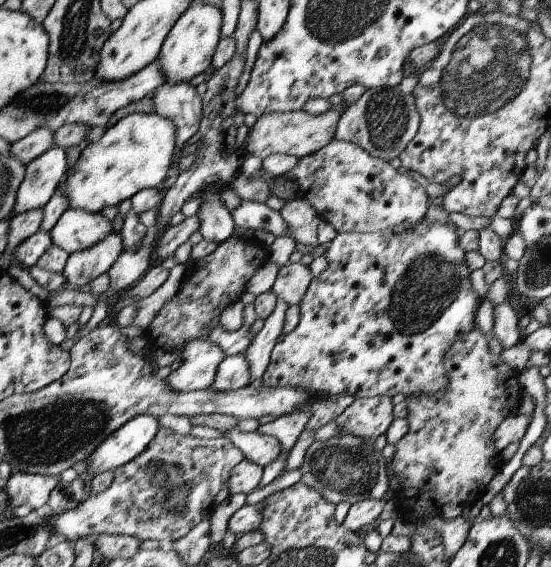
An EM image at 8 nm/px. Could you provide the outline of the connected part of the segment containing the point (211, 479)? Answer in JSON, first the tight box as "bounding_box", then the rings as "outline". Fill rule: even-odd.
{"bounding_box":[48,428,244,546],"outline":[[[158,428],[144,452],[114,468],[114,480],[102,494],[86,496],[76,508],[48,518],[52,536],[64,536],[72,544],[84,536],[132,536],[138,542],[156,540],[160,546],[168,546],[184,538],[196,524],[206,522],[222,500],[230,496],[228,476],[242,460],[244,456],[226,436],[200,440],[190,434],[178,436],[166,428]],[[158,472],[164,474],[164,486],[150,482]]]}

